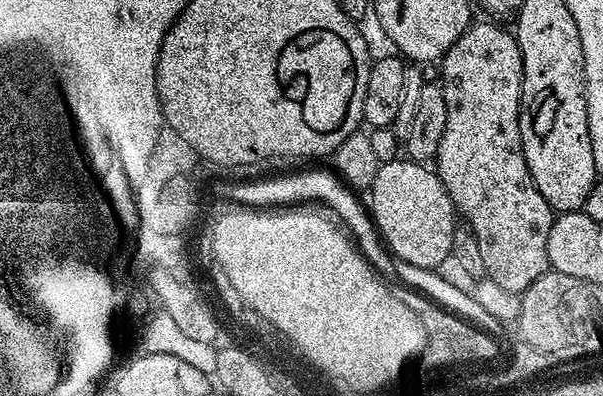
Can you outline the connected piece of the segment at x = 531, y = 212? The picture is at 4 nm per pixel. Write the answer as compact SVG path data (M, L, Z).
M474 21L463 36L451 44L444 58L440 59L440 66L447 124L441 146L437 149L435 173L454 207L465 213L464 221L477 238L481 258L489 258L496 280L508 290L523 292L546 273L549 266L549 229L553 226L555 214L533 182L521 150L521 82L525 79L521 49L510 31L508 34L489 22Z

